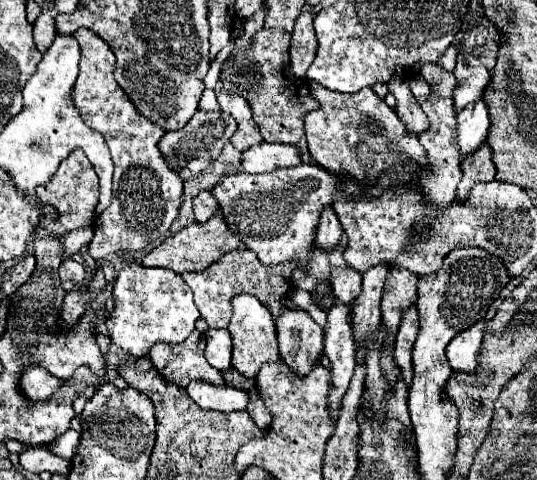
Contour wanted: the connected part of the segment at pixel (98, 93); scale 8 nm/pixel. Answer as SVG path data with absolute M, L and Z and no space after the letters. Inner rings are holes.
M79 29L75 31L75 39L79 41L81 47L81 61L79 61L79 77L73 89L73 101L77 109L81 111L83 121L99 131L105 137L105 143L111 151L111 159L115 165L113 173L113 197L111 205L96 217L94 221L94 236L89 244L89 254L95 260L104 260L110 254L119 254L122 251L141 251L155 239L163 237L171 223L175 221L179 207L181 207L181 195L183 195L183 179L165 163L163 155L157 149L159 139L163 137L163 129L153 125L149 119L143 119L129 97L123 93L123 89L117 85L113 79L113 69L115 69L115 55L109 49L109 45L91 29Z

